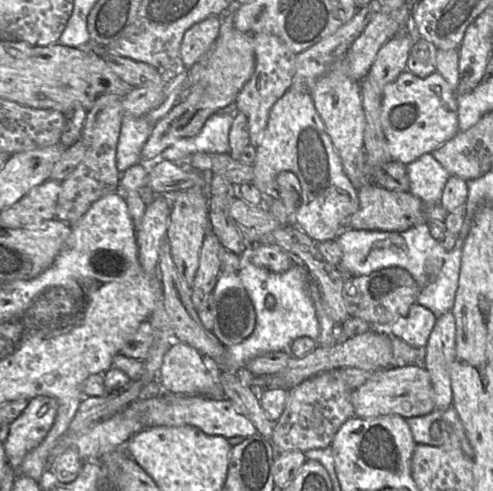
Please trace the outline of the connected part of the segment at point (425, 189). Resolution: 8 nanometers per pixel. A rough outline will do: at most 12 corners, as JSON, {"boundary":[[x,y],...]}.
{"boundary":[[432,153],[406,165],[409,193],[439,204],[451,175]]}

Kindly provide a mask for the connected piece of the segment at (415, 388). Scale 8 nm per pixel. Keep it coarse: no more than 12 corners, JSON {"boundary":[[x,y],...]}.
{"boundary":[[421,364],[376,371],[351,393],[354,417],[435,410]]}

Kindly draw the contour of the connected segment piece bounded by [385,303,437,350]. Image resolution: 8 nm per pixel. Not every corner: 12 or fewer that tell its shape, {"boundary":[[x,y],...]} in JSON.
{"boundary":[[415,303],[387,329],[390,335],[423,350],[437,317]]}

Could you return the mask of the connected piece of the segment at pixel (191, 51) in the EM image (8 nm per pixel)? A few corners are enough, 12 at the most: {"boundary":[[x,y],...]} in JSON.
{"boundary":[[219,16],[187,29],[180,47],[181,66],[189,69],[213,48]]}

